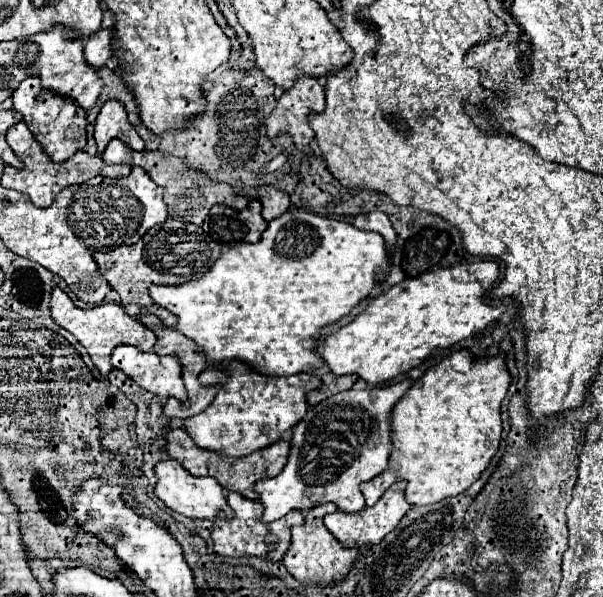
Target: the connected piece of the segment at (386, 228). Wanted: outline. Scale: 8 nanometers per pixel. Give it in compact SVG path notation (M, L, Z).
M371 211L371 213L361 213L353 217L353 225L357 229L367 229L367 231L375 231L381 233L385 237L387 249L393 253L395 251L395 241L397 241L397 233L393 231L393 225L389 221L389 217L383 211Z

